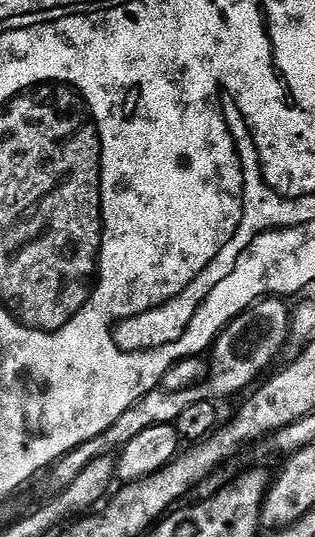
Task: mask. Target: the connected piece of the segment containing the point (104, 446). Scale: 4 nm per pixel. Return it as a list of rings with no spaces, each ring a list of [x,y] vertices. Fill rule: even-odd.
[[[269,296],[260,298],[249,310],[243,310],[213,342],[210,351],[212,362],[210,358],[206,366],[206,377],[199,384],[182,392],[166,392],[162,388],[150,391],[142,396],[142,400],[138,400],[138,404],[134,404],[134,408],[126,408],[126,412],[122,412],[122,416],[118,416],[118,420],[114,420],[114,424],[106,428],[106,432],[102,432],[102,436],[94,436],[94,440],[83,442],[81,446],[62,456],[50,470],[52,490],[65,490],[67,486],[74,484],[78,476],[82,476],[82,468],[86,468],[90,460],[98,460],[119,451],[121,446],[130,444],[134,436],[146,432],[146,428],[154,428],[158,424],[175,424],[178,416],[182,416],[183,410],[190,408],[190,404],[232,398],[235,394],[243,395],[249,388],[255,387],[277,365],[276,357],[283,355],[288,345],[292,316],[290,306],[284,302],[287,301],[283,297]]]

